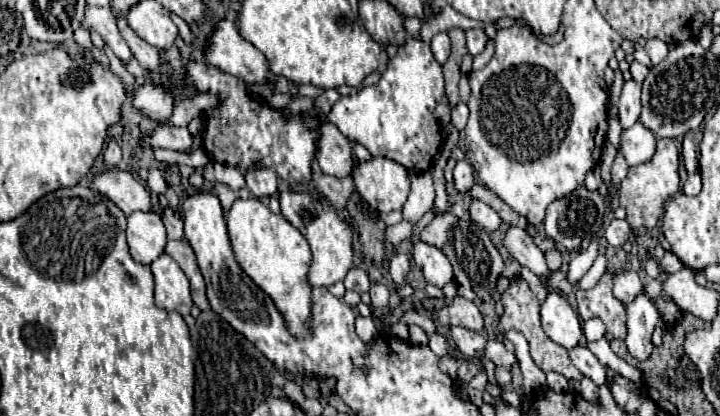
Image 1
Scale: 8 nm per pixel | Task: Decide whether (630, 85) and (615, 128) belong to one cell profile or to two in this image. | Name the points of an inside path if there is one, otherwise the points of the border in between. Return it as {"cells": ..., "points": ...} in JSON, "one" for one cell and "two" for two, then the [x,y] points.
{"cells":"two","points":[[616,113],[619,117],[621,126],[624,129]]}

